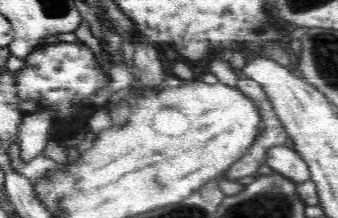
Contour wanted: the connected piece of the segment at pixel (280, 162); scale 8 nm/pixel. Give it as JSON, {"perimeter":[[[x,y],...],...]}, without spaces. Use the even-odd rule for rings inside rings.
{"perimeter":[[[284,144],[269,150],[266,164],[273,169],[273,172],[283,175],[288,181],[296,184],[301,185],[311,179],[308,164],[302,159],[302,156],[299,156],[294,149],[285,147]]]}

